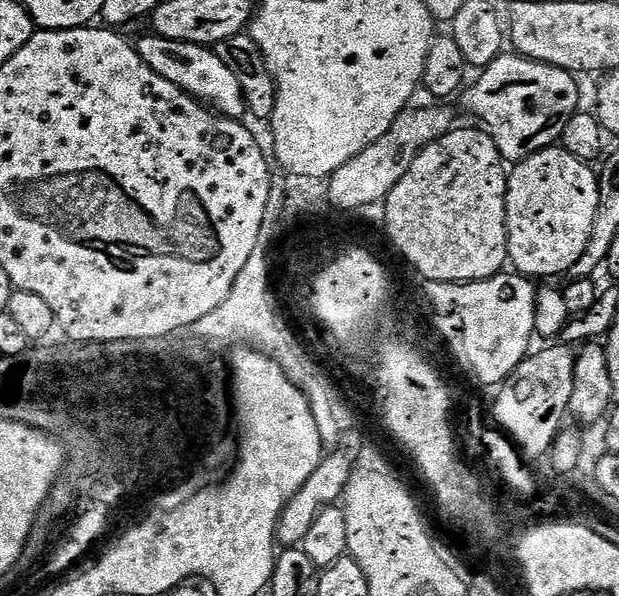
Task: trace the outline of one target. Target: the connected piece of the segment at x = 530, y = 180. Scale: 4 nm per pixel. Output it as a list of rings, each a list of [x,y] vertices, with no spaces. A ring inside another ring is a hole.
[[[549,148],[515,163],[508,174],[506,192],[508,262],[516,265],[513,266],[515,273],[533,280],[552,280],[550,278],[555,274],[567,275],[582,252],[586,252],[599,207],[600,180],[597,171],[589,163],[570,156],[570,152],[562,148]]]

